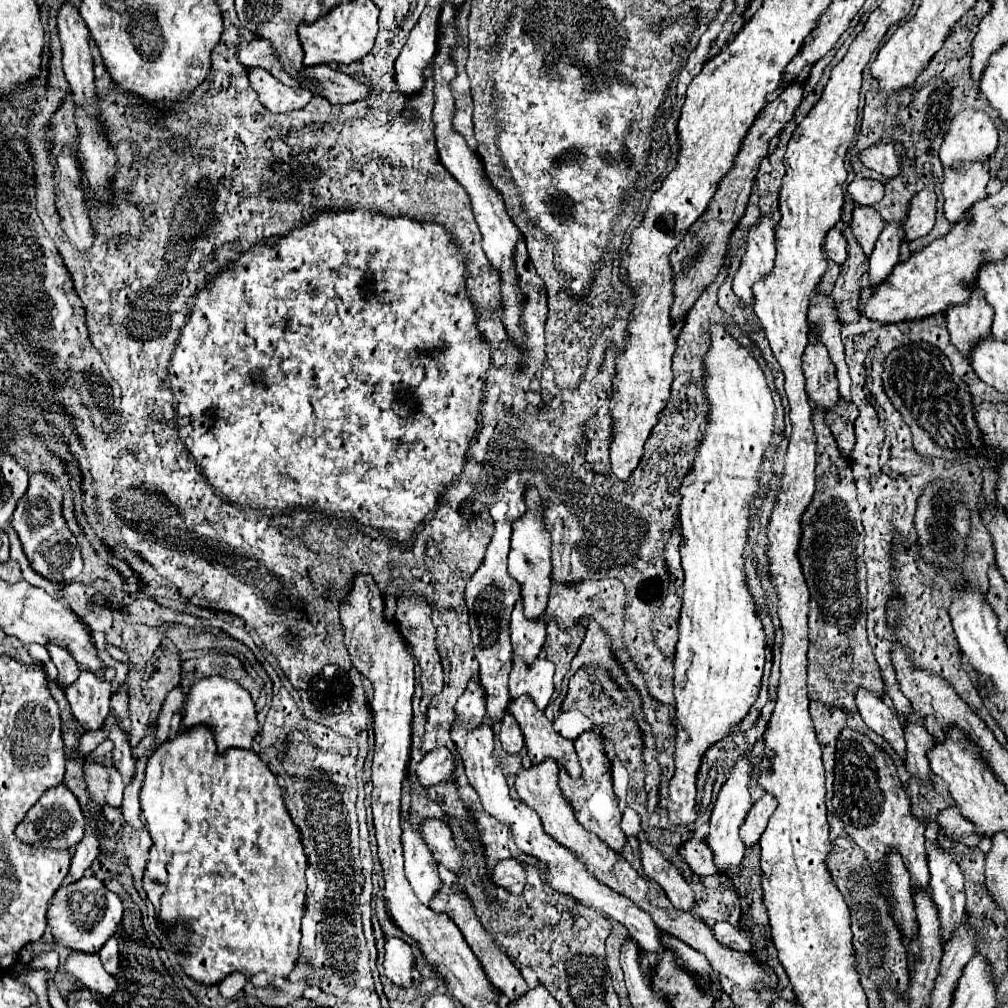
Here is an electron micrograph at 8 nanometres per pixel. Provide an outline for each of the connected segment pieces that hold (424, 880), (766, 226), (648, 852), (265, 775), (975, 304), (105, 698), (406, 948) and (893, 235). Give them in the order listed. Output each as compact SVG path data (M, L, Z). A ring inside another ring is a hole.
M407 811L401 821L401 829L403 829L401 841L403 841L403 853L405 853L405 875L413 885L413 891L419 897L419 901L429 905L431 895L437 893L437 889L441 887L437 861L433 861L433 853L429 853L421 837L421 829L413 829L413 823Z
M761 217L755 227L751 227L747 235L747 249L741 261L741 267L733 279L735 295L753 307L753 285L767 277L773 271L773 257L775 257L775 231L773 219Z
M639 831L637 839L639 839L641 863L643 863L645 875L663 887L669 901L677 909L691 911L695 897L683 877L683 871L679 867L675 867L669 859L665 859L665 855L659 849L653 847L653 843L647 839L645 831Z
M197 725L191 729L179 731L171 741L161 743L149 757L147 769L145 769L145 785L141 789L141 811L147 821L147 827L149 827L149 833L153 839L153 847L149 851L149 861L147 861L145 875L143 875L143 889L147 893L147 899L155 905L159 921L191 925L189 943L185 947L185 953L189 957L185 961L181 961L181 967L185 969L185 973L189 977L211 985L211 983L223 981L233 971L245 971L247 975L267 971L269 979L273 981L275 977L287 977L299 957L301 915L303 915L305 891L307 891L307 879L305 879L307 859L303 855L303 847L301 847L301 839L299 839L301 833L293 825L293 821L287 813L287 807L283 803L283 791L277 783L277 777L261 761L261 757L253 749L237 749L237 747L227 749L223 755L219 755L215 745L217 743L215 743L213 731L207 725Z
M975 289L969 303L947 309L947 329L951 335L951 343L959 349L959 353L967 361L977 343L993 335L991 325L993 325L993 309L979 289Z
M81 671L79 679L73 685L63 687L65 697L71 705L73 717L87 731L97 731L103 727L103 721L109 713L111 683L101 681L95 673Z
M397 937L387 939L383 967L385 967L385 975L397 987L411 987L413 973L415 973L415 953L413 953L411 945Z
M885 223L885 229L881 231L873 253L869 255L869 271L867 271L867 289L873 285L885 281L889 273L893 271L893 265L899 261L899 225L897 223Z

